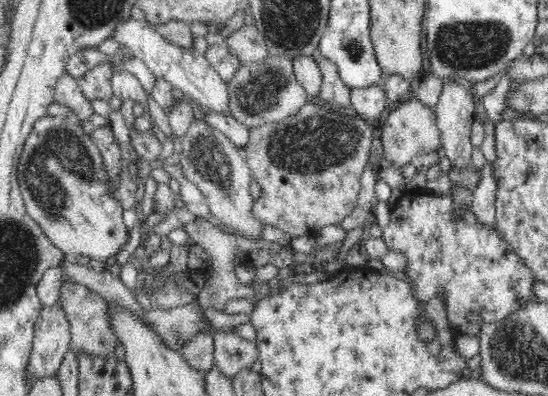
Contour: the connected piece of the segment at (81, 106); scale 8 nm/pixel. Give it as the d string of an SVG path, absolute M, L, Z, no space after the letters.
M66 71L60 76L55 86L54 96L55 102L65 104L78 111L78 114L71 120L76 125L82 120L88 120L92 114L90 103L79 87L78 78Z

